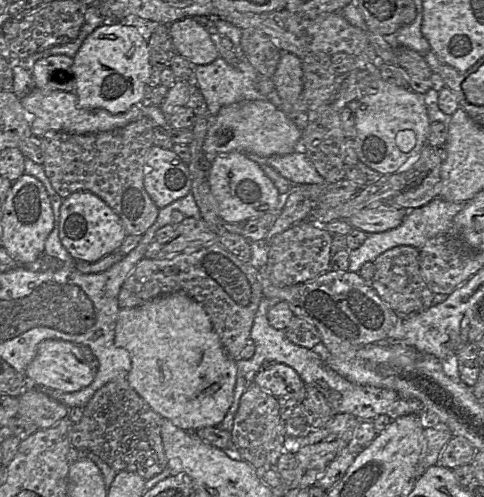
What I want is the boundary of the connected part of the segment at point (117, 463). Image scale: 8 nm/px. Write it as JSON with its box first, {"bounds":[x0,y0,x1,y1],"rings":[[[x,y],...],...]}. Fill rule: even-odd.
{"bounds":[69,378,167,480],"rings":[[[127,378],[117,379],[101,387],[84,407],[83,417],[69,431],[71,446],[86,449],[116,472],[139,474],[148,480],[167,467],[161,437],[163,418],[130,386]]]}

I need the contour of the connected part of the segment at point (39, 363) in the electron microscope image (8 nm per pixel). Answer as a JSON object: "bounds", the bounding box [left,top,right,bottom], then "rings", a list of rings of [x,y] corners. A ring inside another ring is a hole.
{"bounds":[24,339,95,393],"rings":[[[60,339],[42,341],[38,346],[36,357],[28,365],[24,375],[31,385],[44,386],[62,393],[78,392],[88,387],[95,377],[84,360],[79,345]]]}

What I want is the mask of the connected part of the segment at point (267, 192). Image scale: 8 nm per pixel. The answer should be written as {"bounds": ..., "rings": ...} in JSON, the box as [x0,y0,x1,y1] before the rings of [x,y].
{"bounds":[208,152,281,223],"rings":[[[241,152],[219,154],[210,163],[208,180],[211,193],[218,205],[219,216],[226,223],[244,223],[261,217],[267,212],[276,210],[280,202],[281,194],[263,172],[260,164],[250,160]]]}

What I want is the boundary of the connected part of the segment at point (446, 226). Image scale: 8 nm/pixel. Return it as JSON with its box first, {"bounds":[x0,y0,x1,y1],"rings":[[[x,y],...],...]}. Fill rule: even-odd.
{"bounds":[349,198,465,272],"rings":[[[435,198],[422,207],[406,209],[407,214],[399,226],[384,232],[369,233],[360,247],[350,251],[349,271],[359,272],[364,263],[374,262],[382,253],[397,246],[409,245],[420,250],[431,238],[440,234],[454,234],[454,217],[465,204]]]}

